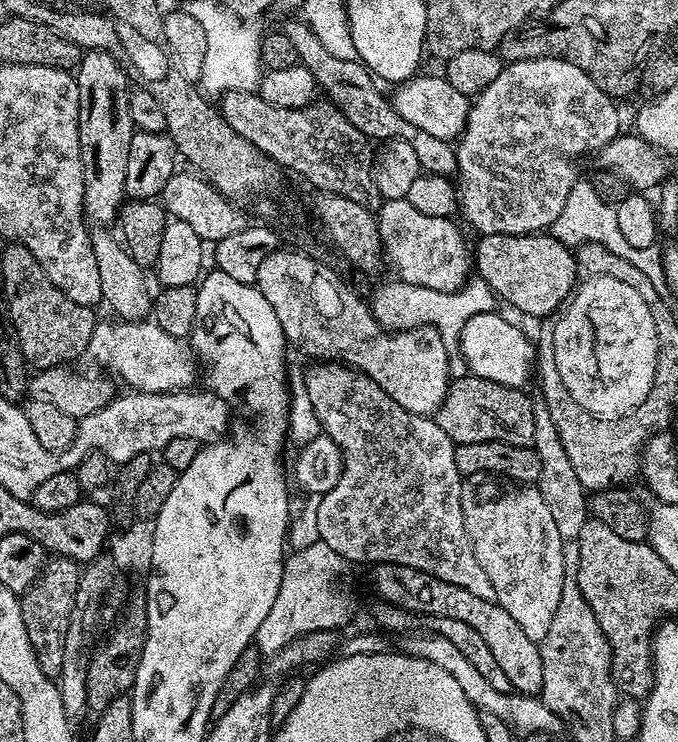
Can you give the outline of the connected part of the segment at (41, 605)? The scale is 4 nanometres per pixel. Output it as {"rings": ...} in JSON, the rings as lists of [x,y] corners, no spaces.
{"rings":[[[53,555],[51,559],[45,563],[44,568],[40,571],[40,576],[36,579],[25,592],[19,597],[22,622],[26,624],[26,638],[30,638],[30,646],[34,650],[34,654],[38,658],[38,666],[47,676],[53,678],[59,677],[62,670],[62,662],[64,661],[64,647],[66,646],[66,638],[74,624],[74,613],[77,611],[76,595],[80,589],[80,574],[82,568],[77,561],[66,558],[65,556]]]}

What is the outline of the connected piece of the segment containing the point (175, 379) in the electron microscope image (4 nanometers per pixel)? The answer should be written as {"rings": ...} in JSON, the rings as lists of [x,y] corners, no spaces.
{"rings":[[[153,320],[109,321],[97,321],[94,333],[88,343],[87,357],[91,357],[100,366],[99,369],[105,370],[117,379],[119,379],[118,377],[122,378],[128,384],[127,387],[135,391],[152,393],[179,392],[191,389],[195,385],[193,382],[196,376],[198,378],[195,355],[179,337],[166,334]]]}

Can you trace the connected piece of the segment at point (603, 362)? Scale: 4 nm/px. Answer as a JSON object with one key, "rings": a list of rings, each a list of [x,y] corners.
{"rings":[[[589,275],[589,279],[584,285],[577,287],[571,293],[570,301],[565,307],[566,312],[561,316],[560,321],[552,328],[552,362],[553,369],[559,371],[559,377],[562,378],[563,385],[570,392],[570,395],[584,411],[590,414],[602,414],[603,418],[614,419],[631,414],[636,406],[640,406],[646,399],[646,394],[650,393],[650,388],[654,383],[655,366],[658,362],[658,334],[654,334],[654,308],[643,301],[638,290],[628,286],[625,282],[618,281],[614,277]]]}

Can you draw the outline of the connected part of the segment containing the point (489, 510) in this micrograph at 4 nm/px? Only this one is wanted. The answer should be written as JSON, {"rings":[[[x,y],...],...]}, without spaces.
{"rings":[[[512,486],[504,491],[502,498],[494,498],[493,500],[484,498],[481,500],[481,504],[476,504],[473,508],[471,505],[464,513],[464,525],[468,531],[468,541],[472,543],[474,554],[478,558],[478,566],[482,566],[482,570],[486,570],[486,578],[490,578],[490,586],[494,586],[496,603],[502,606],[502,610],[506,610],[506,614],[510,614],[510,618],[514,618],[514,622],[518,622],[518,626],[522,626],[522,631],[526,634],[526,638],[538,642],[542,638],[546,638],[546,633],[550,631],[550,622],[554,622],[554,610],[558,610],[558,602],[562,599],[562,582],[564,581],[564,544],[560,540],[558,526],[554,526],[554,518],[550,518],[550,510],[542,498],[539,487]]]}

